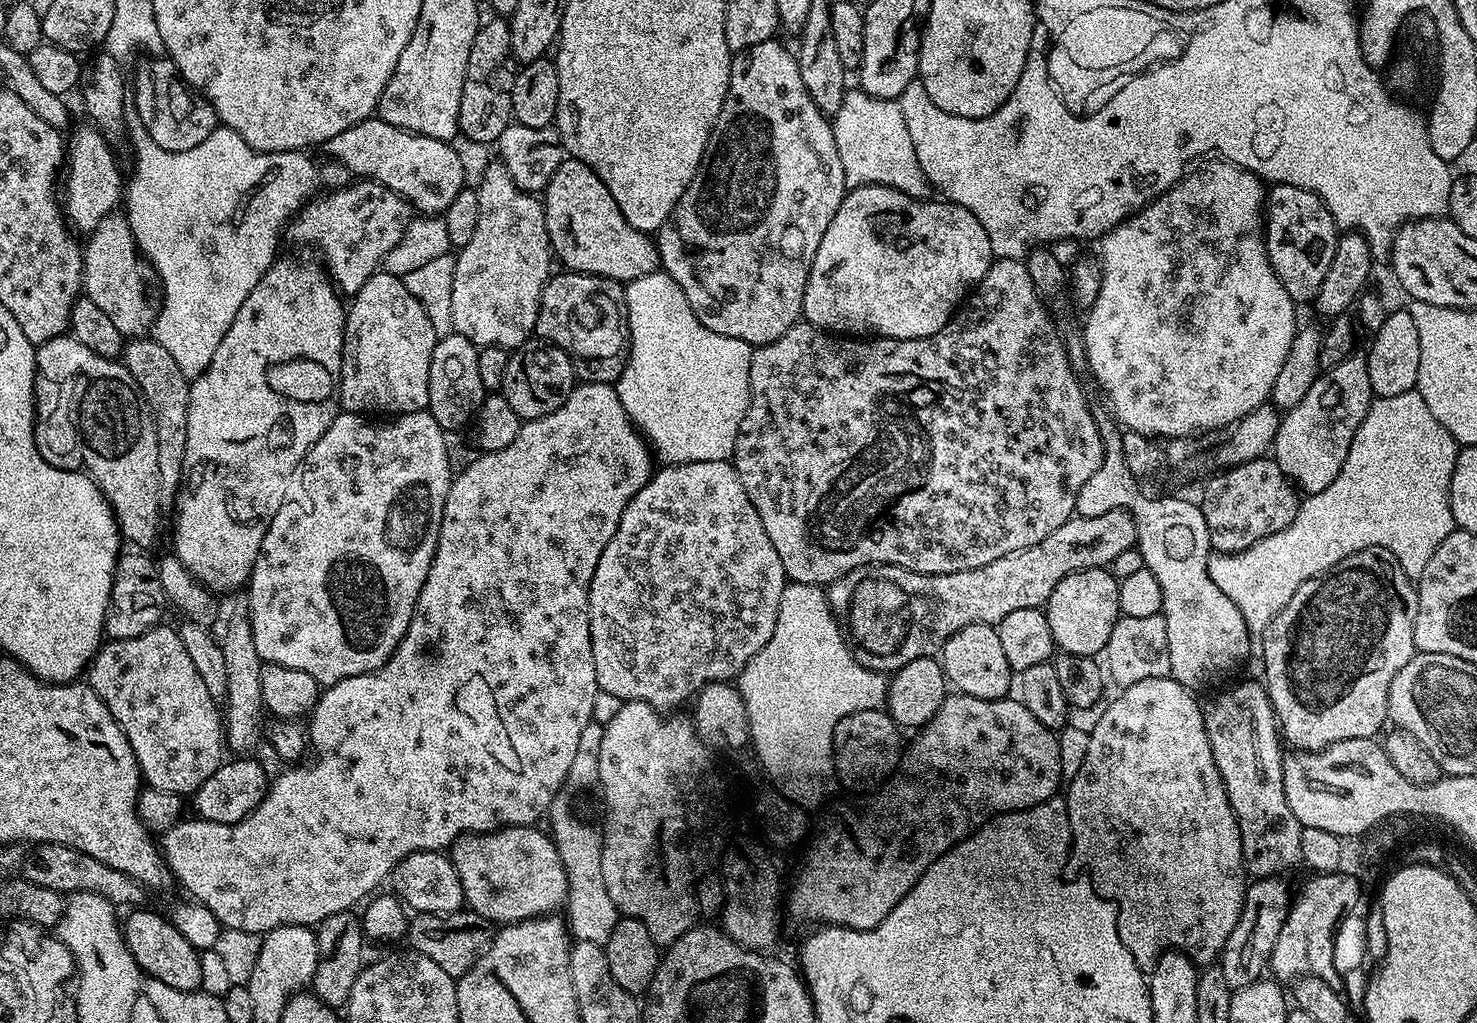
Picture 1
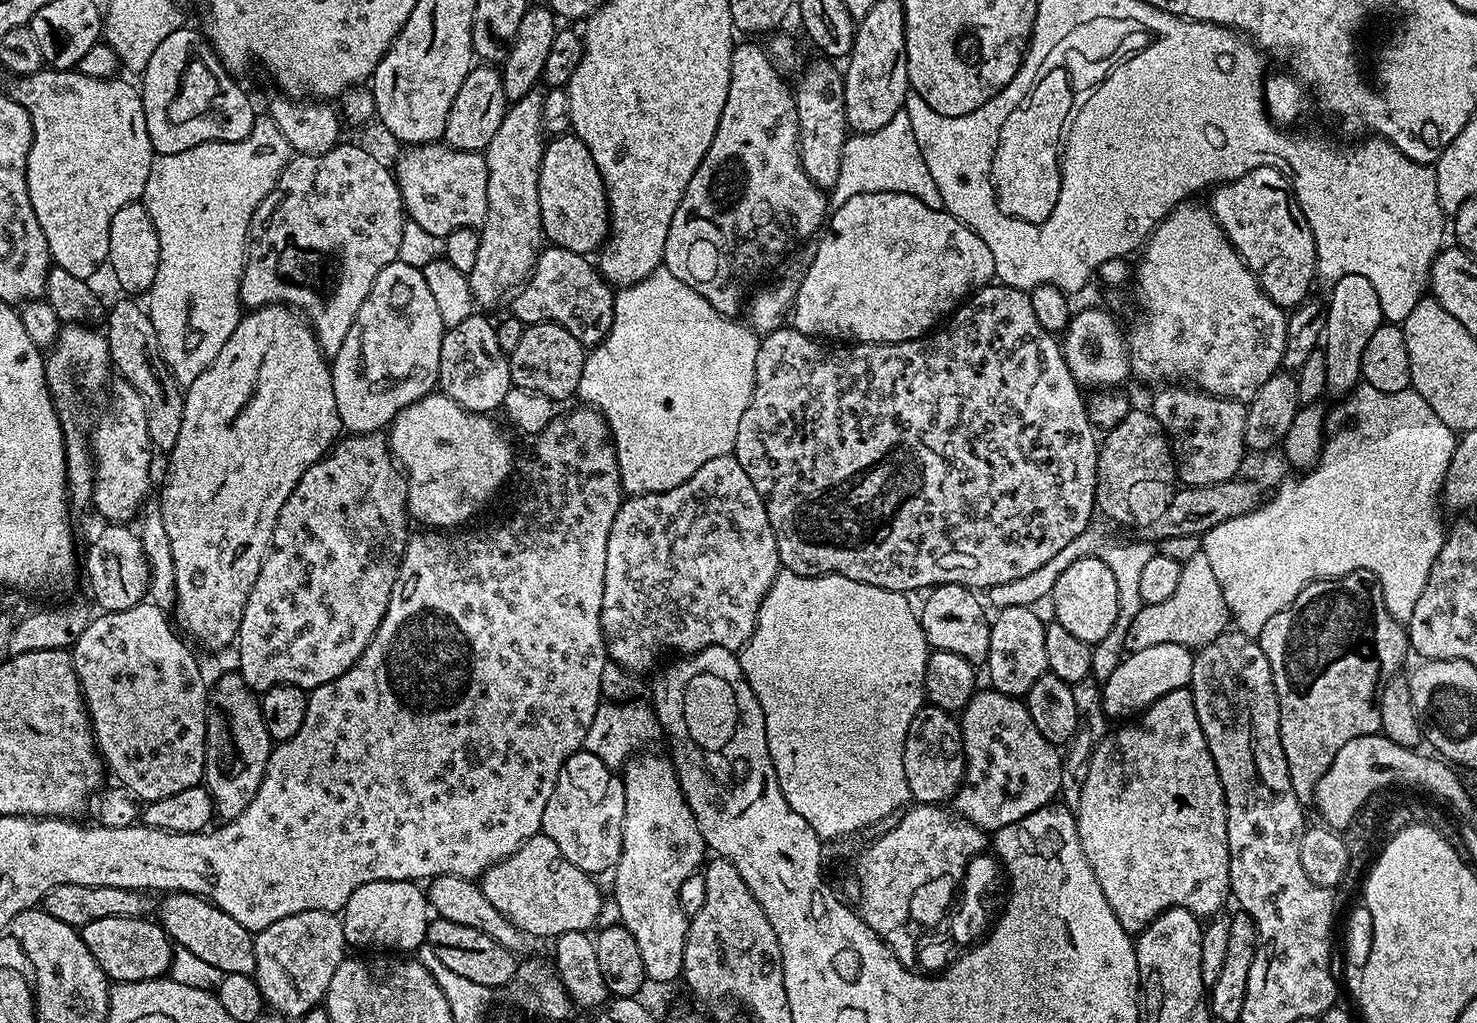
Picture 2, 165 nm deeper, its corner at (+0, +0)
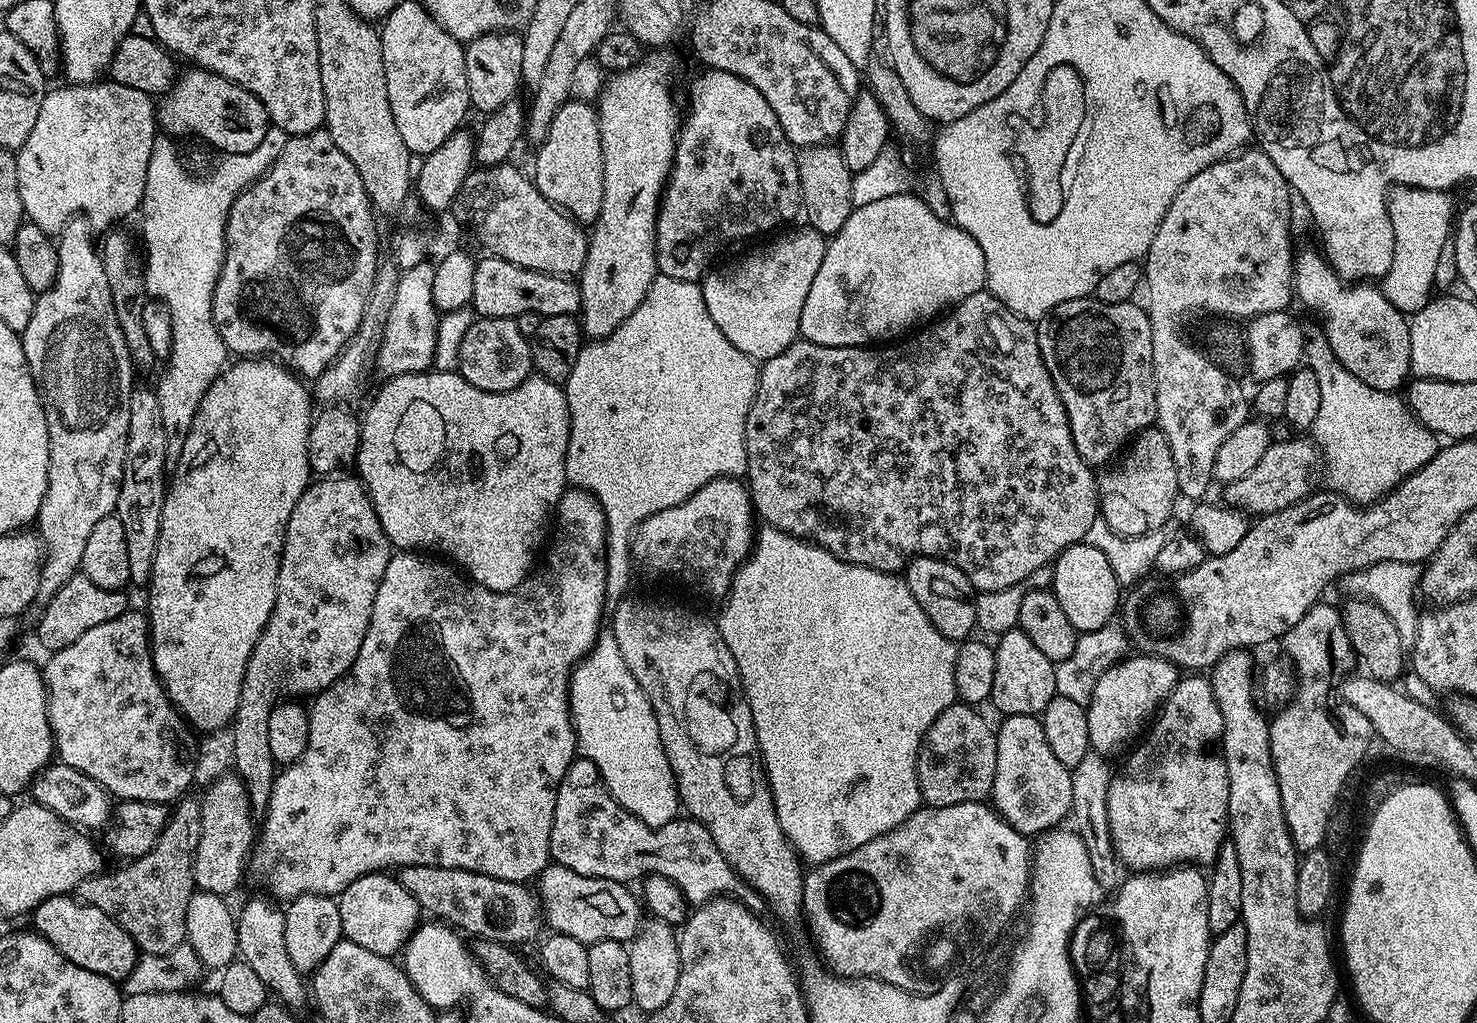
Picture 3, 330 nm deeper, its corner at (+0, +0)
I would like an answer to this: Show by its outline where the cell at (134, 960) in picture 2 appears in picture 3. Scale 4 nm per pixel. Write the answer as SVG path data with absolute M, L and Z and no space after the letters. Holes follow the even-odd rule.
M72 894L46 898L31 913L31 927L46 937L58 951L74 966L82 966L82 970L94 970L94 974L102 974L106 978L122 982L134 970L138 949L134 938L126 934L114 918L102 914L98 906L90 906Z

